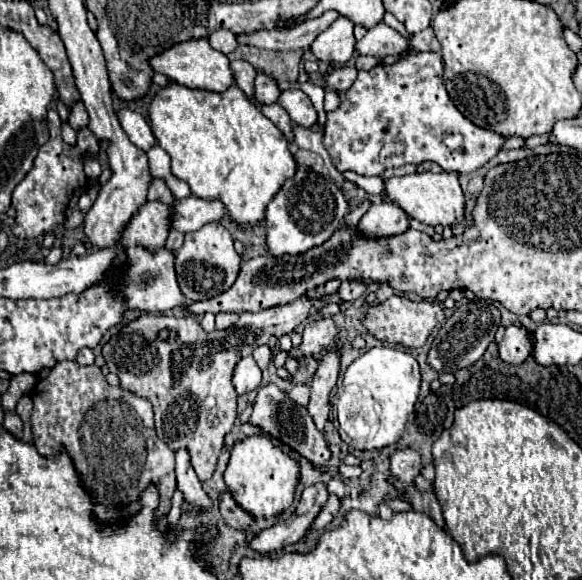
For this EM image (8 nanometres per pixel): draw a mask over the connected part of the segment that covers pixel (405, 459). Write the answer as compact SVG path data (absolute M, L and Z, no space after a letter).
M406 448L406 450L398 450L390 456L390 472L388 472L388 482L394 488L406 488L410 484L414 484L414 478L420 474L422 470L422 462L420 462L420 454Z

